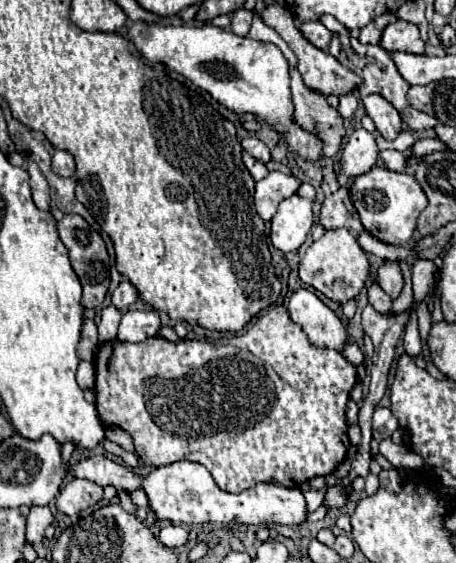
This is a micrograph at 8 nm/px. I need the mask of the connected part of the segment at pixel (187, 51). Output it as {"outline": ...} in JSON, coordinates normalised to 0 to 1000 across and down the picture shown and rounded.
{"outline":[[[296,37],[274,66],[292,83],[331,112],[357,112],[375,126],[388,126],[423,151],[454,162],[471,179],[493,187],[511,201],[555,201],[599,226],[621,250],[673,286],[695,286],[704,279],[708,250],[651,222],[643,211],[643,176],[638,176],[638,137],[634,112],[616,87],[599,76],[559,73],[546,62],[524,66],[511,55],[485,48],[414,48],[414,44],[349,44]]]}

